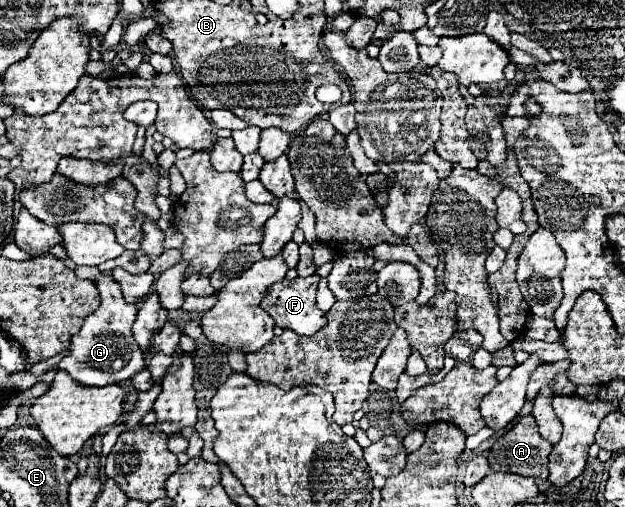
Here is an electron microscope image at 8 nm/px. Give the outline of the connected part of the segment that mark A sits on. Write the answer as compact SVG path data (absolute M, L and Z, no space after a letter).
M525 414L515 422L515 426L509 432L505 432L501 438L495 440L495 444L487 452L487 460L489 460L489 466L497 472L533 476L537 480L537 484L541 486L543 482L547 482L547 476L549 476L549 464L547 464L549 452L551 452L551 444L539 436L535 418L531 414Z

